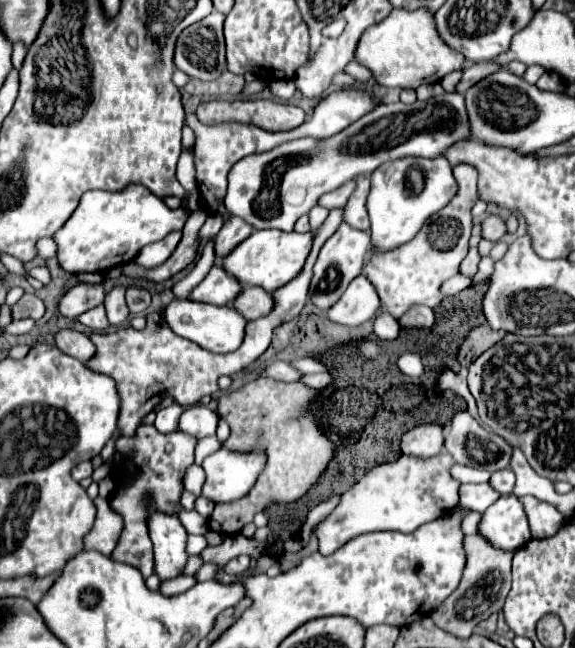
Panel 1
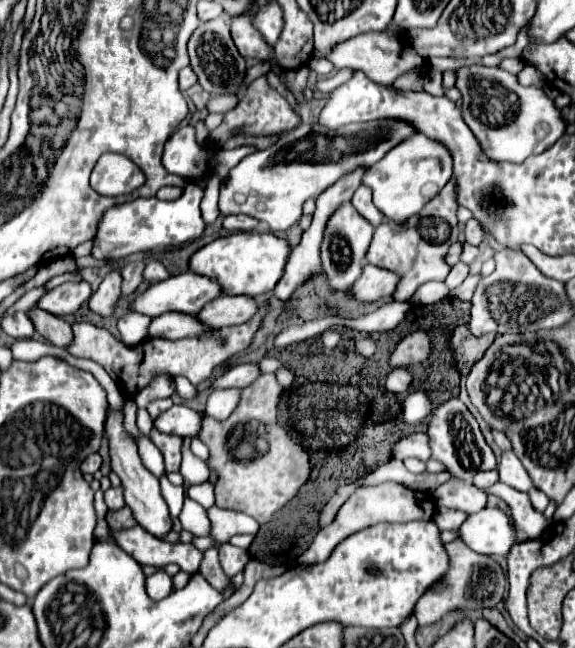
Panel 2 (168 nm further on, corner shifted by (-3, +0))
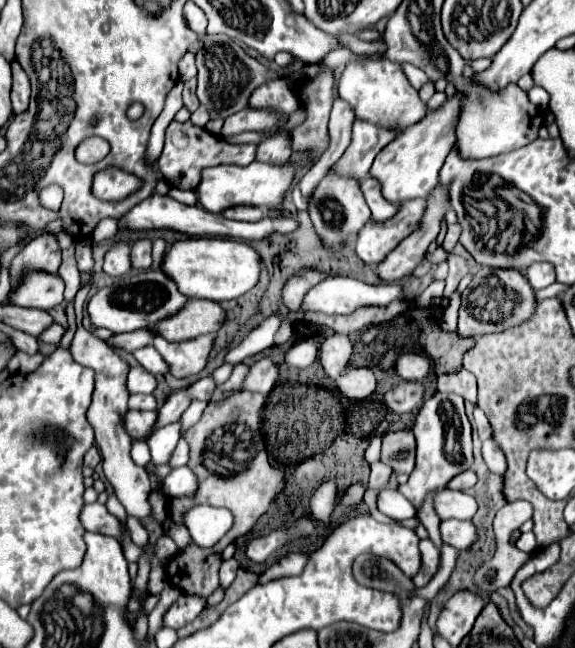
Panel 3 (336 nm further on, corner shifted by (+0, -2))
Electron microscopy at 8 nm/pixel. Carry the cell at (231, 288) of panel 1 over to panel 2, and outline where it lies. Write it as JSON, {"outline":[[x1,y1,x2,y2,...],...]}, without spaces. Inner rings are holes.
{"outline":[[182,273,176,277,168,277,164,281,158,281,154,285,150,285,144,293,140,293,134,303,132,303,132,311,150,315,150,317,158,317,166,311,182,311,182,313,198,313,206,303,214,301,216,297,222,295,222,287,210,279,210,277,202,277,198,273]]}

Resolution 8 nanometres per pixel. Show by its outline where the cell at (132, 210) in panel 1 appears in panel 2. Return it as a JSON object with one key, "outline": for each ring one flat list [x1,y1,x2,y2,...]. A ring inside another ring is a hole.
{"outline":[[190,183,182,197,176,201,160,201,156,197,138,197,134,201,126,201,120,205,114,205,104,211,104,215,98,221,96,235,92,239,92,257,94,259,118,259,128,257,142,251,154,251,162,247,172,247,186,243,188,239,198,237,204,231,204,221,200,215,200,201,204,191]]}

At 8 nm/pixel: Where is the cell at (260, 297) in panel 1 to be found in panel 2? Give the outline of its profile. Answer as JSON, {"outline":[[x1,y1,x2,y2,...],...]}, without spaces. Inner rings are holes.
{"outline":[[222,295,214,299,202,313,198,313,206,325,214,327,230,327,230,325,240,325,246,323,254,317,258,311,258,303,254,297,248,295]]}

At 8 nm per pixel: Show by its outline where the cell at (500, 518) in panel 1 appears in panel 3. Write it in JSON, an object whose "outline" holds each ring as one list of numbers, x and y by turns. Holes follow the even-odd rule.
{"outline":[[447,519,447,521,441,521,439,531,441,531,443,543,457,549,469,549,471,543,475,541,475,527,471,521]]}

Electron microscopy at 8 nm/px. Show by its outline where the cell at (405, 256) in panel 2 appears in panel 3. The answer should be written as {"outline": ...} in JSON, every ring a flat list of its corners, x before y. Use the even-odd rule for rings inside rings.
{"outline":[[411,199,405,201,403,207,395,217,389,221,367,221,365,227,357,235,357,255,365,263,379,265,393,247,399,245,401,239,405,239,419,223,425,211,425,199]]}

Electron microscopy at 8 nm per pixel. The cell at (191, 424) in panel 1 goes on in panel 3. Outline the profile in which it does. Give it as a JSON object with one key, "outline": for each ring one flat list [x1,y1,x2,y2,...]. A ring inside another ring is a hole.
{"outline":[[129,409,123,415,123,427,131,435,131,439,141,439,151,435,151,427,157,419,155,411,133,411]]}

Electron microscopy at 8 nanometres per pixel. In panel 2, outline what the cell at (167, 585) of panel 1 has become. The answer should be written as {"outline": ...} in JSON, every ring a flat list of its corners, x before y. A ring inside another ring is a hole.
{"outline":[[158,571,156,575,152,575,152,577,148,577,146,579,146,591,148,591,148,595,152,597,152,599,164,599,164,597,168,597,170,593,172,593,172,589,174,589,174,585,172,585,172,577,166,573,166,571]]}

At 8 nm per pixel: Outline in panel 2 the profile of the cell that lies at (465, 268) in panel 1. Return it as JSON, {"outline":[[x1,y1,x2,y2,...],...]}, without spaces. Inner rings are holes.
{"outline":[[460,261,460,263,456,263,456,265,452,267,452,271,450,271,450,275,446,277,444,283,446,283,450,289,456,289,468,275,470,275,470,267]]}

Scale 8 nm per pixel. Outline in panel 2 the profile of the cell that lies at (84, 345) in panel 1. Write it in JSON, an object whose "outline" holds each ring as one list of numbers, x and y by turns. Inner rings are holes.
{"outline":[[34,309,30,313,30,319,34,321,36,331,48,339,56,347,68,347,74,341,74,333,68,321,54,317,52,313,42,313,42,309]]}

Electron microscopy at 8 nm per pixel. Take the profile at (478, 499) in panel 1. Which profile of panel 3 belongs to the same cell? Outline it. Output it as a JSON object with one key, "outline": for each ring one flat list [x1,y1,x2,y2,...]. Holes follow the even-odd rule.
{"outline":[[441,489,433,497,433,507,435,513,439,515,441,521,445,519,471,519,477,511,477,503,471,495,463,491,451,491,451,489]]}

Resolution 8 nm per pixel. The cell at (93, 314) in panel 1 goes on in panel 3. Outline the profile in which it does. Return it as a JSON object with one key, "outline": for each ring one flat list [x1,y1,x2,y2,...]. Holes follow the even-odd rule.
{"outline":[[129,241,115,243,105,253,103,271,111,277,125,277,131,273,131,243]]}

